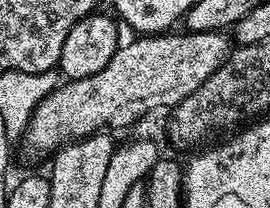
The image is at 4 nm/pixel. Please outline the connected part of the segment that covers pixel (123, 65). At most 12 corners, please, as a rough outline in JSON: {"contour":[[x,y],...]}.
{"contour":[[144,34],[37,104],[22,143],[66,144],[181,104],[234,44]]}

